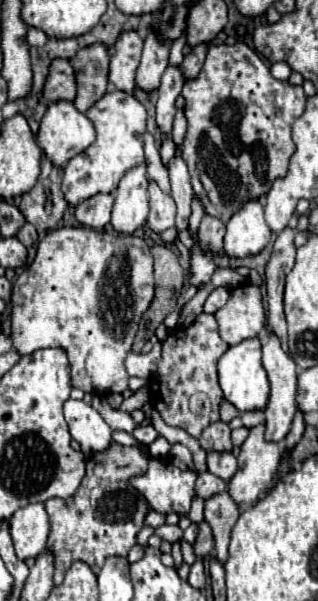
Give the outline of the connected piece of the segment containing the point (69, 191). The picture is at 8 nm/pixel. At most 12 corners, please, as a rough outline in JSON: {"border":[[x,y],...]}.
{"border":[[107,93],[97,139],[63,169],[69,205],[117,189],[143,163],[147,111]]}

